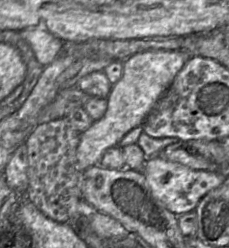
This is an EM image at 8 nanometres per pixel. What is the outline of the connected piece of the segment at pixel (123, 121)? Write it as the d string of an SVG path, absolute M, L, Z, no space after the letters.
M149 50L125 59L122 76L112 85L107 97L108 107L105 115L94 121L92 126L80 135L76 152L76 170L83 172L91 166L99 165L107 149L118 146L130 130L141 126L190 57L182 52Z

